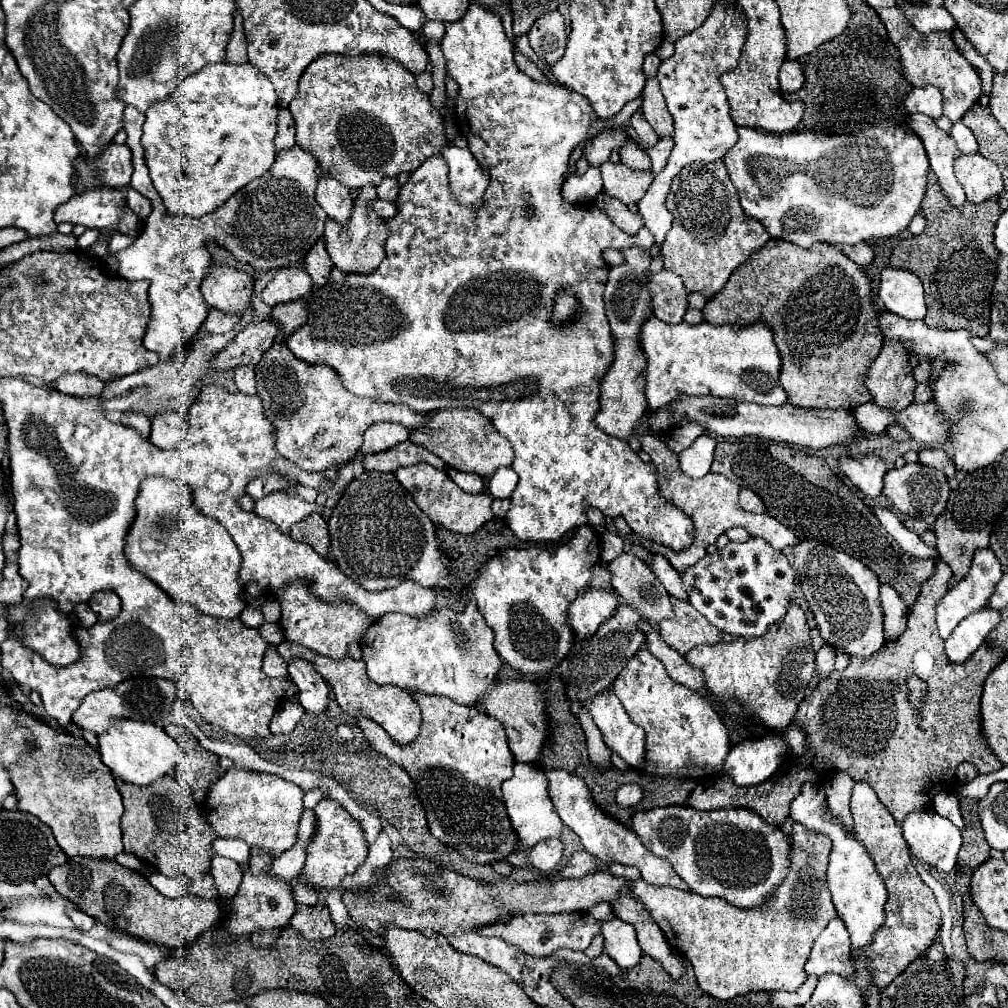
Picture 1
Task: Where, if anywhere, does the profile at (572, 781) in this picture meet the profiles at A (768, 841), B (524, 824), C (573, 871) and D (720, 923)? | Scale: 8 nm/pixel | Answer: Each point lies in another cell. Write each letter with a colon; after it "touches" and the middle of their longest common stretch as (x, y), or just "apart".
A: touches (660, 857)
B: touches (550, 800)
C: touches (593, 856)
D: touches (663, 885)

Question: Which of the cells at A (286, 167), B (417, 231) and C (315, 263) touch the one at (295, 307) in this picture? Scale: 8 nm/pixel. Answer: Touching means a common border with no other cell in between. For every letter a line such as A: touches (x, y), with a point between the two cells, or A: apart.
A: touches (287, 302)
B: touches (306, 317)
C: apart

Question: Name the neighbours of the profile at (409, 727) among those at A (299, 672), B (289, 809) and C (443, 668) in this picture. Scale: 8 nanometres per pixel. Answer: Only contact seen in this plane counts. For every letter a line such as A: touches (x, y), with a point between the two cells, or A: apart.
A: touches (313, 668)
B: apart
C: touches (382, 684)

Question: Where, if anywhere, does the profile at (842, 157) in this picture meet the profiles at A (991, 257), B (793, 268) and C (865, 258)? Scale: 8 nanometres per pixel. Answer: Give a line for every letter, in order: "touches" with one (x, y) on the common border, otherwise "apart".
A: touches (925, 190)
B: touches (802, 246)
C: touches (856, 243)

